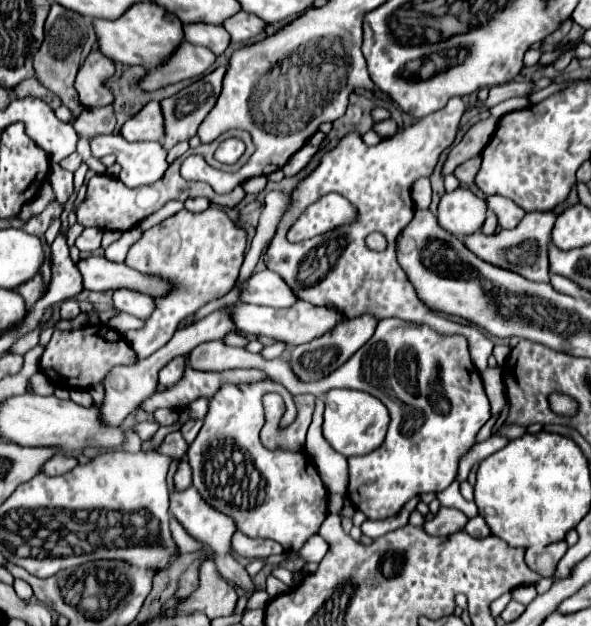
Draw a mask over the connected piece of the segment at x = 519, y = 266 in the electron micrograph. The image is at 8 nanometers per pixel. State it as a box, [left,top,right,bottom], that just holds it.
[464,211,556,281]

